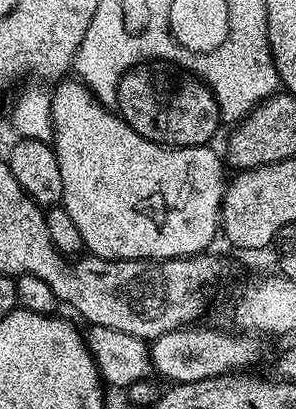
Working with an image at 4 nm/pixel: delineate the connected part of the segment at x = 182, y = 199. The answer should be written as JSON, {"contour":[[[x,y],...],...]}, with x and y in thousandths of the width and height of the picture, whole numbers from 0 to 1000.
{"contour":[[[243,191],[243,196],[216,193],[209,200],[182,208],[186,225],[169,227],[172,237],[172,308],[179,315],[179,359],[186,364],[186,384],[193,386],[193,406],[206,406],[206,450],[213,455],[213,487],[206,491],[209,506],[226,511],[233,531],[247,538],[250,553],[260,553],[260,562],[270,565],[270,577],[280,584],[280,606],[311,626],[334,626],[345,636],[595,636],[605,626],[666,626],[689,619],[713,594],[723,592],[726,577],[733,587],[733,570],[743,565],[736,545],[736,509],[750,496],[753,465],[760,457],[760,430],[753,440],[753,411],[760,413],[757,394],[733,374],[713,364],[713,357],[676,357],[666,362],[584,362],[574,357],[554,357],[547,352],[520,352],[503,337],[490,337],[476,328],[463,328],[463,318],[439,313],[412,284],[392,279],[365,257],[338,254],[331,240],[324,240],[318,225],[294,213],[291,205],[270,200],[264,193]]]}

